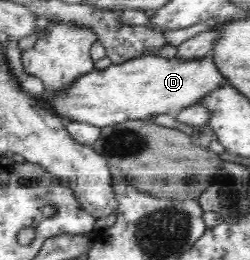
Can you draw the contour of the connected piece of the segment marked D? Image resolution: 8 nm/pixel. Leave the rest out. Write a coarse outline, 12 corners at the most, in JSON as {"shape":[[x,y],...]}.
{"shape":[[142,55],[76,78],[48,106],[104,128],[198,105],[212,56]]}

